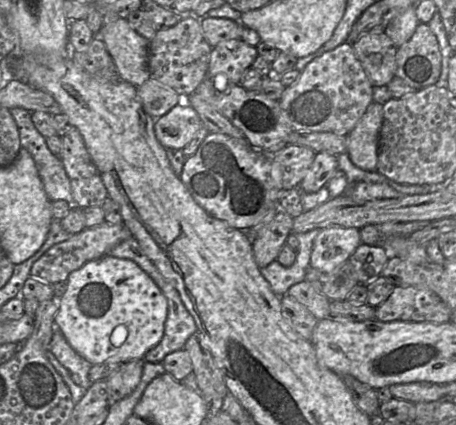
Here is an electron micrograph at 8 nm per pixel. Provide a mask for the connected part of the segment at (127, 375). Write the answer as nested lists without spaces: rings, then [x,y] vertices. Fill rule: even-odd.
[[[132,360],[120,365],[107,379],[109,405],[131,394],[140,382],[144,360]]]

